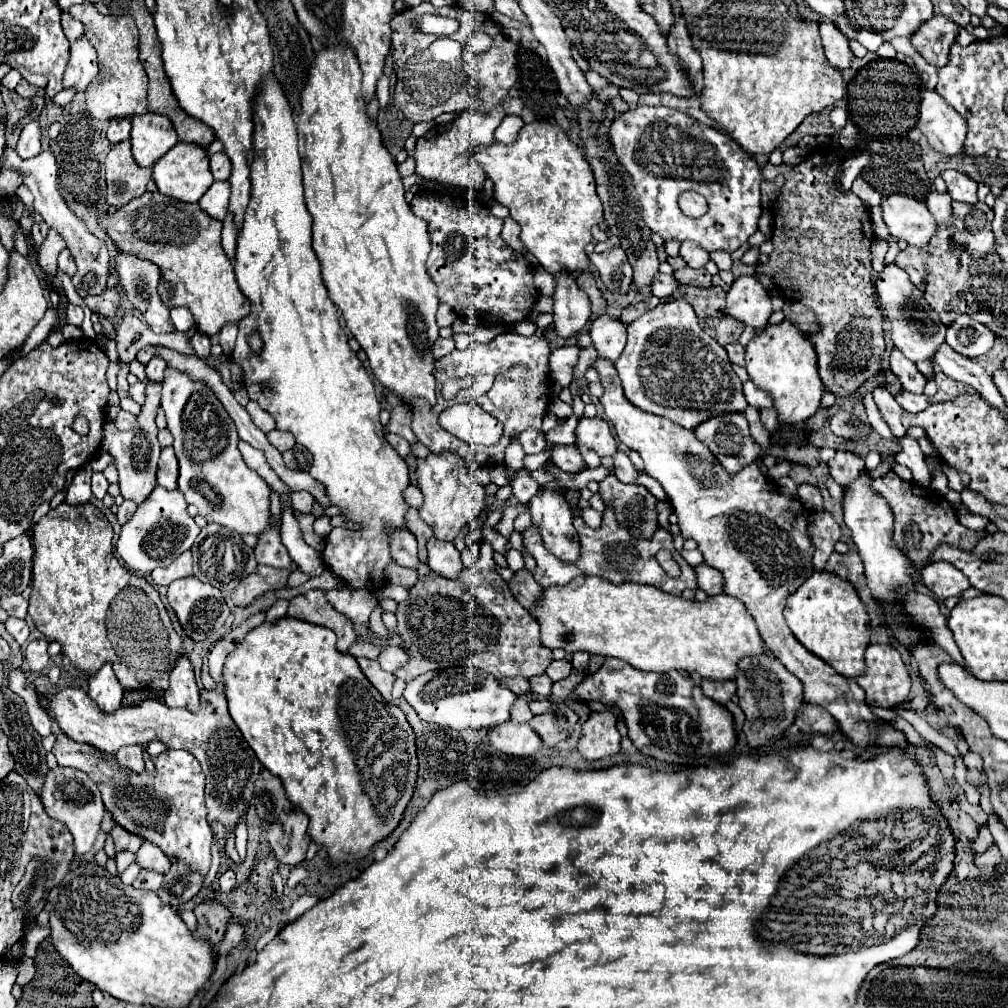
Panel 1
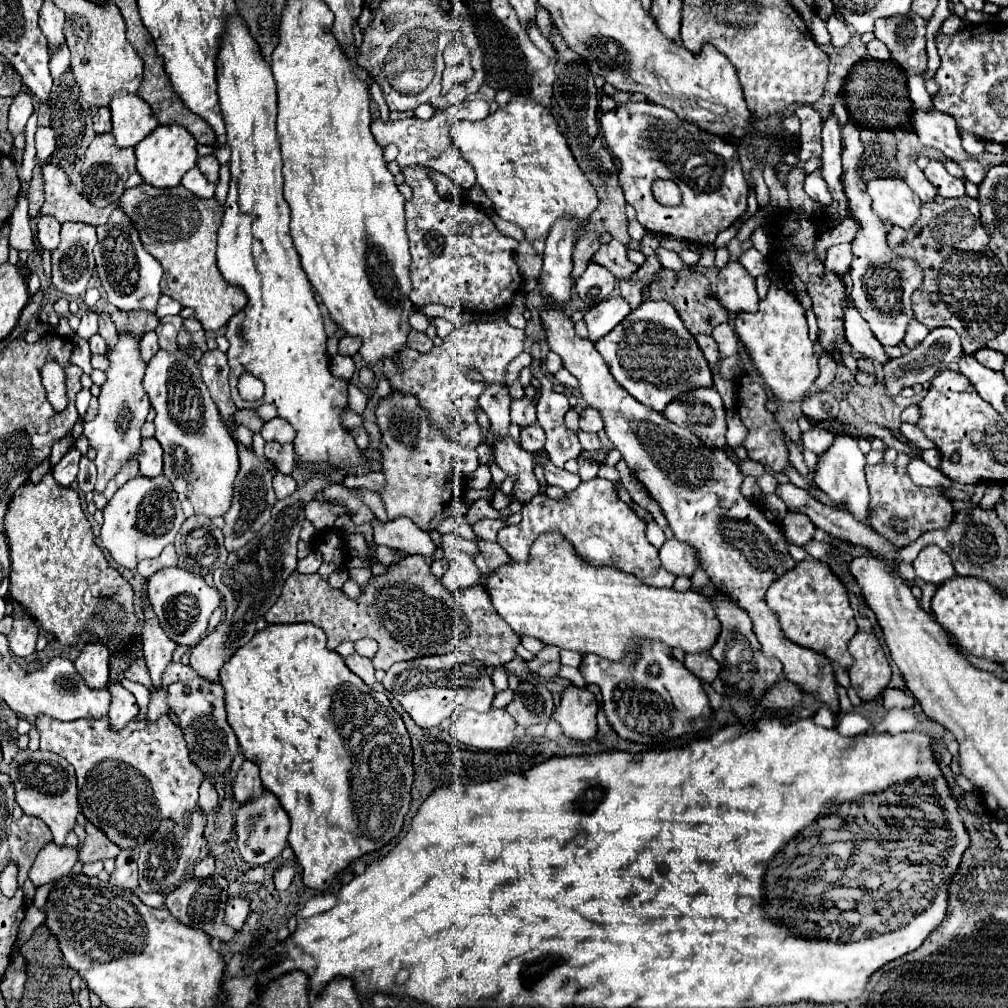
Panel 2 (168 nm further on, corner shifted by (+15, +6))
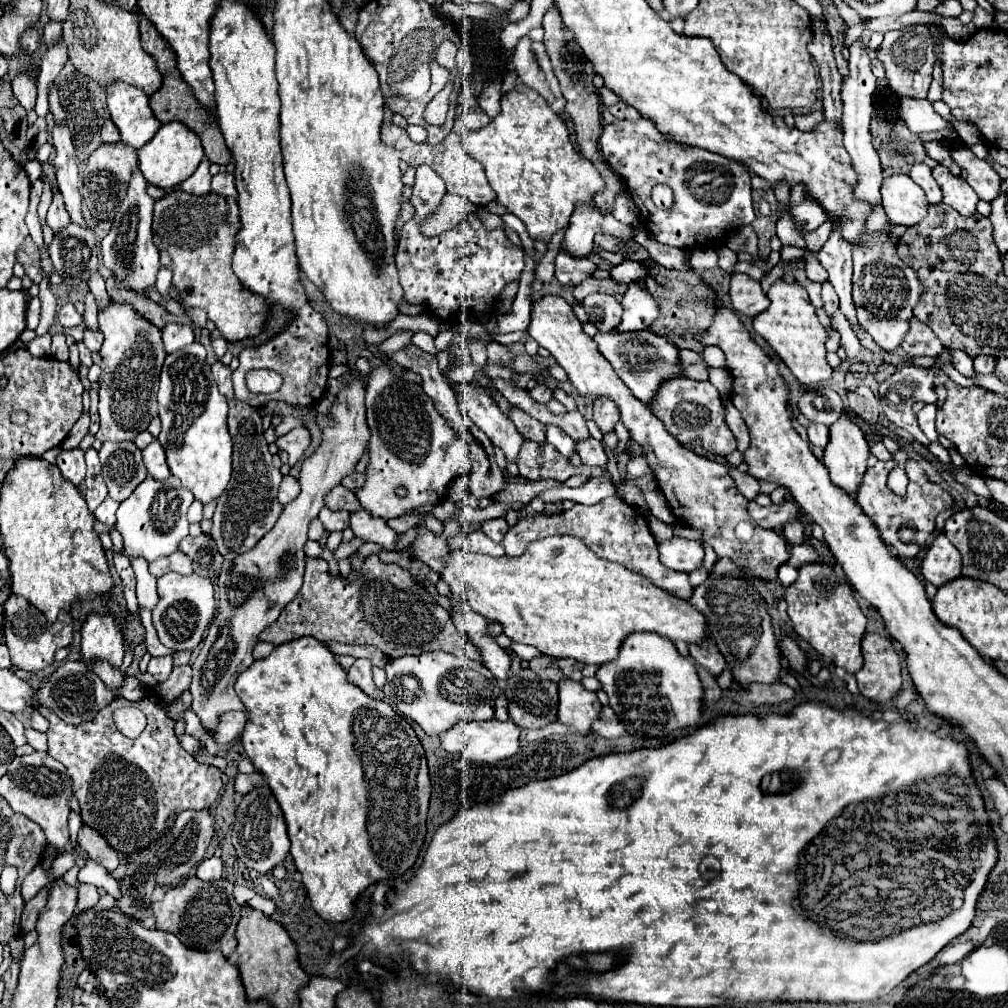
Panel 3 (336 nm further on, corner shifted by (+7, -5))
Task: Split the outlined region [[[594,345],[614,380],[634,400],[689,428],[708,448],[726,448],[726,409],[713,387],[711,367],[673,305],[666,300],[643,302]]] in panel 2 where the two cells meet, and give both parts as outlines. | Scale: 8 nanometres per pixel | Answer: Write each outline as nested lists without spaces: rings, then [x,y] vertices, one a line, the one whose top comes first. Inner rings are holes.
[[[666,300],[643,302],[636,310],[633,309],[620,324],[617,324],[617,327],[613,328],[608,335],[597,340],[594,345],[607,363],[614,380],[617,380],[617,383],[634,400],[645,407],[653,408],[656,412],[662,413],[665,407],[672,403],[672,400],[676,400],[685,392],[690,392],[694,388],[714,386],[711,367],[702,356],[695,337],[685,328],[673,305]]]
[[[714,387],[694,388],[672,400],[662,414],[672,424],[689,428],[708,448],[724,449],[728,424],[719,395]]]

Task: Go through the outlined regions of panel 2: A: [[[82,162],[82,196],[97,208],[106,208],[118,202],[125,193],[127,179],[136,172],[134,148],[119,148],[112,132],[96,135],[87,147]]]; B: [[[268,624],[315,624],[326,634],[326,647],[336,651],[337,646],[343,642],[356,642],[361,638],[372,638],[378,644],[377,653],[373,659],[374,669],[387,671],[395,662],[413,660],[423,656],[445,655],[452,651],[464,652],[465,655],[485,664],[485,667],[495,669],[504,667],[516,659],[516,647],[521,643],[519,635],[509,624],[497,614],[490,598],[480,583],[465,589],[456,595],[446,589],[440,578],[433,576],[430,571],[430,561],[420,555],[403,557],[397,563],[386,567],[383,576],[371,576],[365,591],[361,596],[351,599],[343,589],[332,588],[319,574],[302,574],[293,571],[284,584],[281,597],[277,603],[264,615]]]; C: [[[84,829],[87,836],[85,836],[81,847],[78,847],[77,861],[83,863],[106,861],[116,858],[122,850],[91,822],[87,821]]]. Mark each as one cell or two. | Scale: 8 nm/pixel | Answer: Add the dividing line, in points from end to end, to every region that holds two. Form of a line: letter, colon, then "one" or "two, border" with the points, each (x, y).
A: one
B: one
C: one

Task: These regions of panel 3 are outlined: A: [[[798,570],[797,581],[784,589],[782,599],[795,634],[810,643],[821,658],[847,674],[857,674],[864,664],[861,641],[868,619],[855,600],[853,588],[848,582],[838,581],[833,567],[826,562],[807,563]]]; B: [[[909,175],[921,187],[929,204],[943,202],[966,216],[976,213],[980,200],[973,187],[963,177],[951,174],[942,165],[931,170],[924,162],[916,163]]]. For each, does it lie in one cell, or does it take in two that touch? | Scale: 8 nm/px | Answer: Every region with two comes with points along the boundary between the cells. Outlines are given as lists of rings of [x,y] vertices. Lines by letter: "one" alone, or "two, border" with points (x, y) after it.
A: one
B: two, border (932, 170), (931, 174), (940, 189), (942, 201)

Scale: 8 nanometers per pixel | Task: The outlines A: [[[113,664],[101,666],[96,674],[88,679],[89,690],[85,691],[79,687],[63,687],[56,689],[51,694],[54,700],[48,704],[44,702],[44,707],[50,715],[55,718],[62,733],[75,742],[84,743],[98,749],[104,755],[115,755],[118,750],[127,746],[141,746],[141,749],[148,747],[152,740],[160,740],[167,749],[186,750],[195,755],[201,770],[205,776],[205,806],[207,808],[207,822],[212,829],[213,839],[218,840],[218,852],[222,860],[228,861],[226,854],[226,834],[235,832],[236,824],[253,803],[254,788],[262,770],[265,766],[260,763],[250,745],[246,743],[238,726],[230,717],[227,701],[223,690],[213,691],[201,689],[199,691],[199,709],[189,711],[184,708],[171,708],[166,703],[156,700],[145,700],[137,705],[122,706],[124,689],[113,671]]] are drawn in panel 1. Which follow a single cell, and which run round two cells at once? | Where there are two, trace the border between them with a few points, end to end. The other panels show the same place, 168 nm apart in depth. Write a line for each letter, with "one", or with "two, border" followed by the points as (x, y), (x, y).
A: two, border (87, 691), (89, 697), (104, 712), (113, 712), (121, 706)

